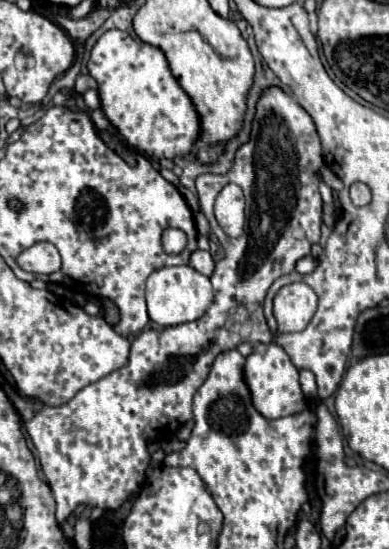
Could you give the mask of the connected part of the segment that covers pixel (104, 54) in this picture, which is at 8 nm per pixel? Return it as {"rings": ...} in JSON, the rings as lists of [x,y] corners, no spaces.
{"rings":[[[107,30],[95,42],[87,68],[97,82],[101,110],[105,112],[109,122],[121,132],[121,136],[127,140],[129,146],[145,154],[149,160],[161,160],[161,158],[173,160],[175,156],[187,156],[195,152],[197,140],[201,136],[201,116],[195,110],[187,92],[181,88],[181,84],[175,80],[173,72],[169,70],[169,62],[161,48],[131,38],[123,30]]]}

